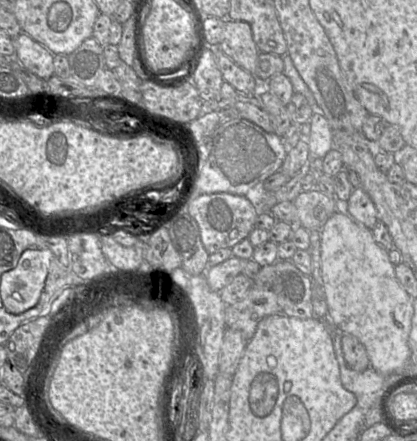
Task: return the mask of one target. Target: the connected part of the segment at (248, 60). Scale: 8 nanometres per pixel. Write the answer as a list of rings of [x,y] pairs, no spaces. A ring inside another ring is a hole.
[[[225,19],[219,49],[239,67],[255,74],[260,51],[253,40],[252,30],[248,23]]]

